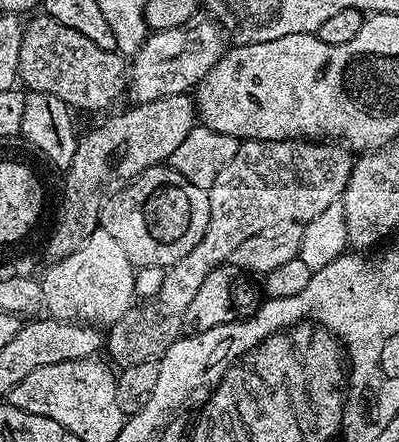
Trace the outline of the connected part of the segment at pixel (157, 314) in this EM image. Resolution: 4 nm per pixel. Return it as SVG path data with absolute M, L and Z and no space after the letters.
M243 141L237 155L225 163L221 175L213 179L207 194L209 199L209 227L205 227L205 235L201 243L185 255L177 263L166 266L165 283L161 283L161 291L153 298L131 306L121 319L117 319L106 330L105 353L108 353L110 364L115 367L136 365L146 361L158 362L159 358L174 341L178 341L183 333L183 316L189 303L197 295L201 283L205 283L205 275L218 265L230 262L233 251L245 243L252 235L261 235L278 230L280 227L291 227L294 221L306 223L319 215L330 204L342 198L345 187L349 183L349 175L353 157L346 148L335 143L323 141Z

